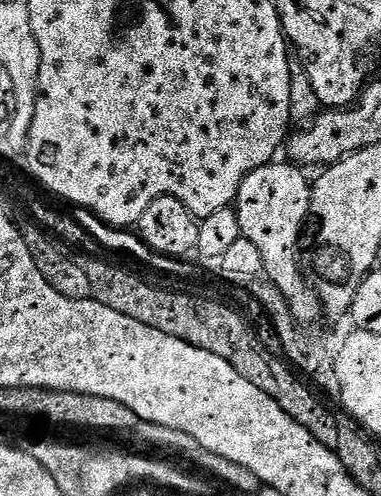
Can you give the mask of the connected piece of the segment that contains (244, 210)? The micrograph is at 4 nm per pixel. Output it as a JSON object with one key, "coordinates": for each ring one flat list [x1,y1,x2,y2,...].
{"coordinates":[[272,160,266,166,257,168,245,176,245,180,239,186,239,191,233,203,235,218,239,221,238,233,244,238,253,240,257,252,261,252,263,269,280,288,281,293,288,301,289,308,299,324,304,322,315,322,321,318,321,307,319,295,316,294,314,285,309,281,308,275,299,267,299,254,295,249,299,246,299,233,303,230,303,221,311,214,311,187,312,183,302,174,304,171,298,165,290,161]]}

